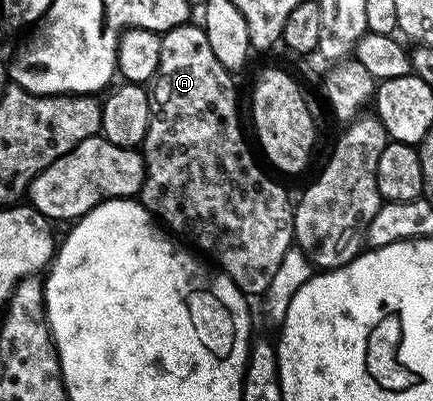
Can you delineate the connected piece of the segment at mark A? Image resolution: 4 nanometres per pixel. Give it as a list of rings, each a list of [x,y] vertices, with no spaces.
[[[195,22],[179,24],[163,33],[160,41],[162,42],[162,58],[158,62],[156,78],[150,84],[150,126],[146,130],[146,138],[142,145],[144,184],[140,188],[138,199],[165,229],[171,230],[177,237],[185,236],[186,239],[193,240],[209,256],[207,259],[219,271],[227,274],[234,282],[234,286],[238,286],[238,290],[245,296],[249,298],[263,297],[264,291],[267,290],[270,281],[274,278],[274,273],[278,271],[279,264],[282,263],[282,254],[286,254],[286,250],[293,247],[294,244],[293,197],[288,197],[287,190],[278,181],[271,180],[260,169],[261,161],[259,159],[256,161],[252,157],[252,152],[248,149],[247,142],[244,141],[244,128],[240,125],[240,104],[236,101],[236,84],[232,81],[235,80],[233,73],[229,72],[226,66],[222,66],[222,62],[218,62],[218,58],[214,55],[214,50],[210,50],[210,38],[206,38],[206,30]]]

